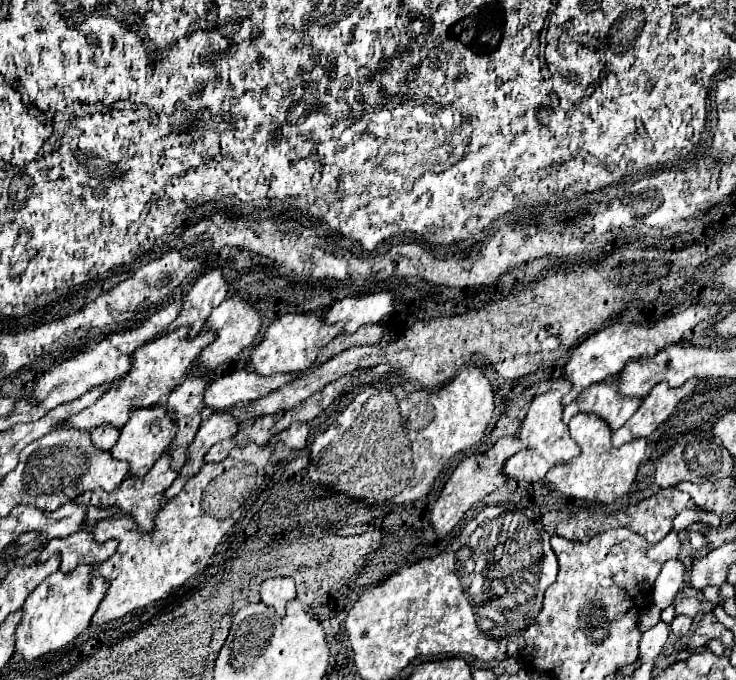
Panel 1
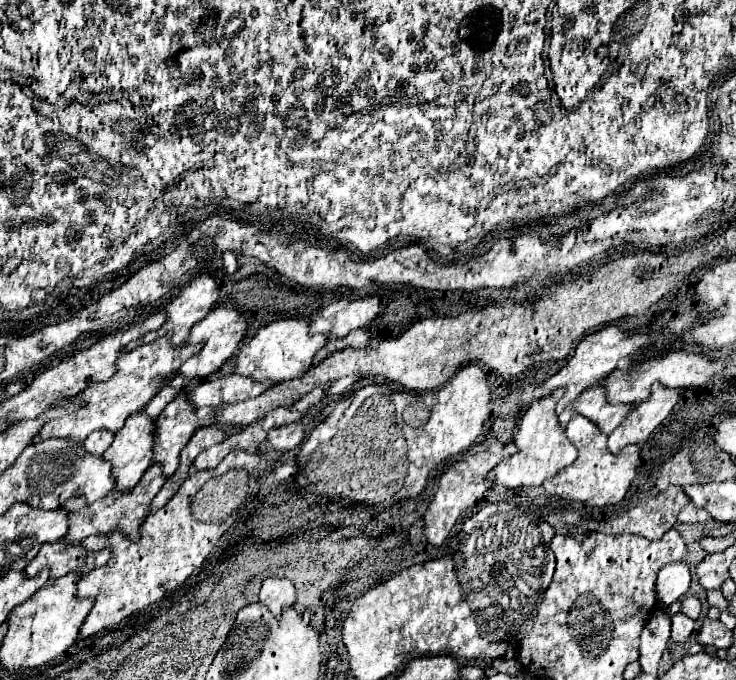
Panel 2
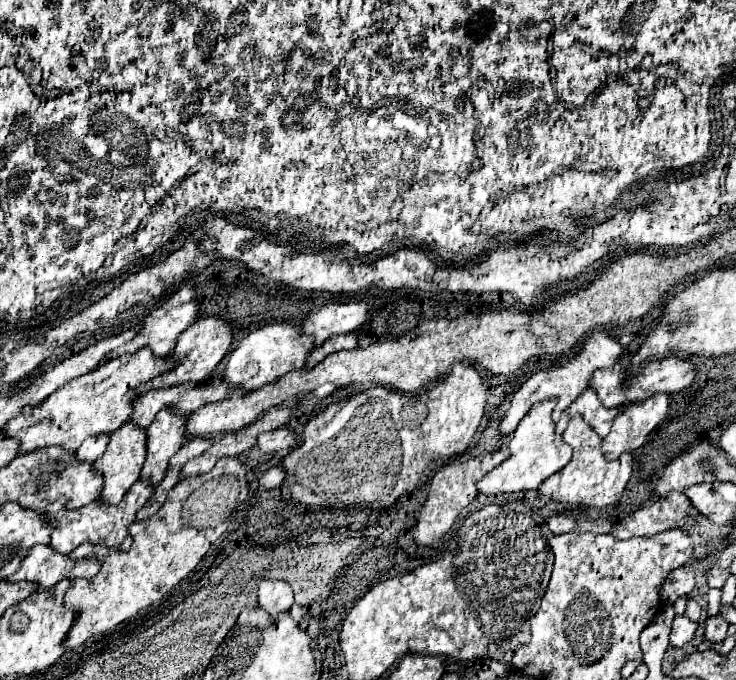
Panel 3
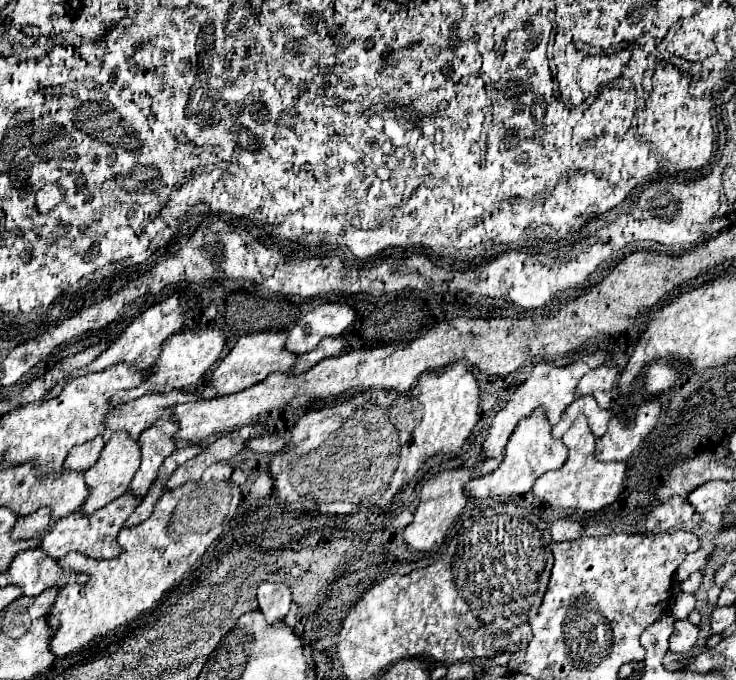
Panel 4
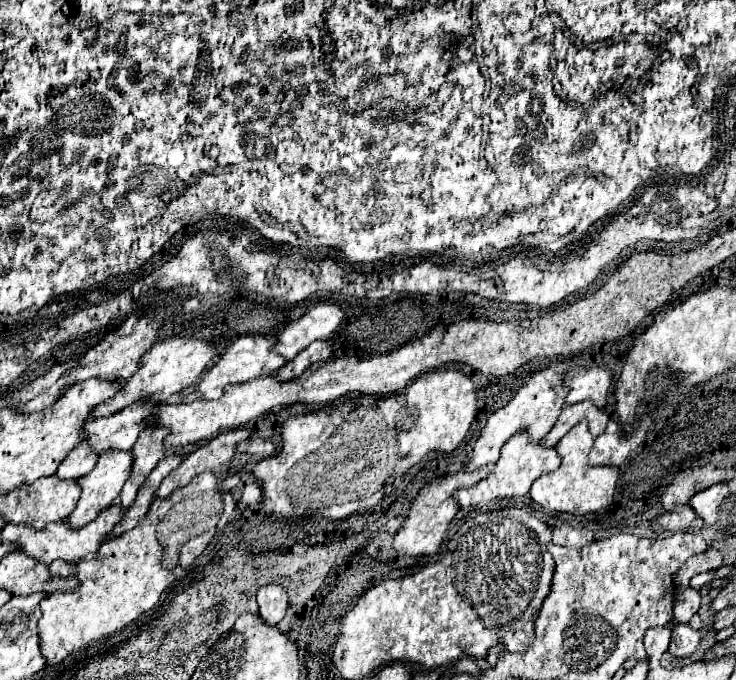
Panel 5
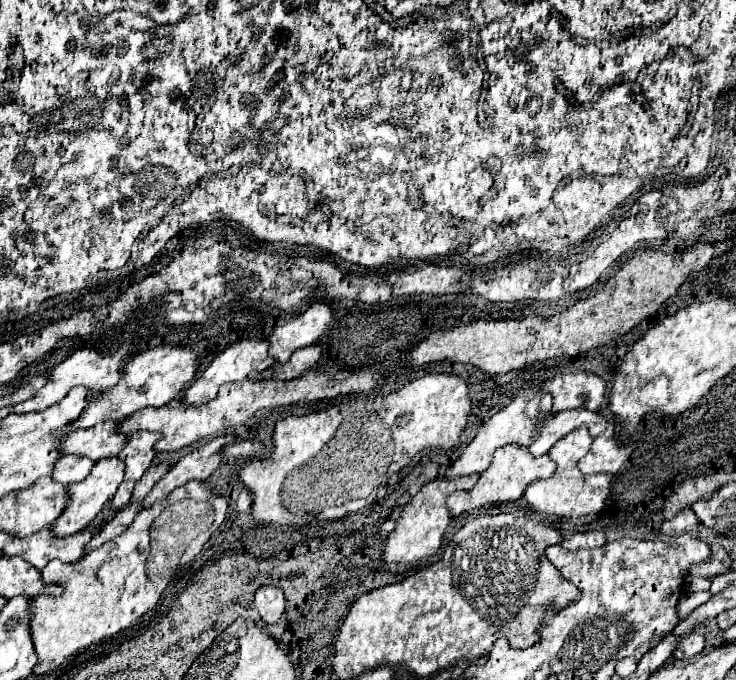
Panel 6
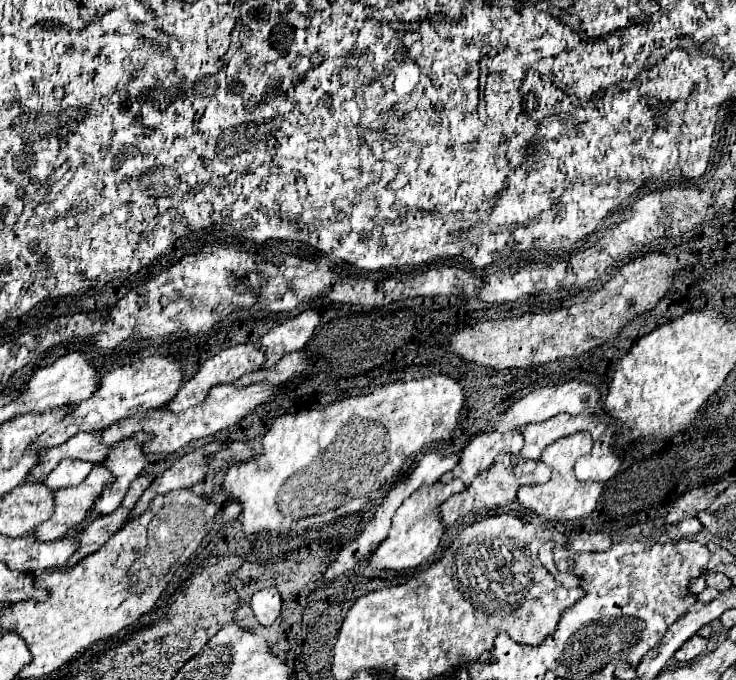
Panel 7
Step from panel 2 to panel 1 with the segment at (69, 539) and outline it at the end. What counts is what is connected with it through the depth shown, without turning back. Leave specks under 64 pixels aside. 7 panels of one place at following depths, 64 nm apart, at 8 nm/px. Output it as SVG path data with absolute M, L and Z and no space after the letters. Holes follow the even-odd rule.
M164 454L160 456L160 460L152 466L152 470L144 476L144 478L126 478L114 492L104 492L104 490L94 490L94 492L86 492L84 496L76 498L74 502L76 504L116 504L116 508L120 508L120 514L122 512L132 512L134 514L134 520L144 526L144 528L154 528L156 526L156 516L160 512L160 508L166 504L166 498L164 498L164 492L170 488L170 484L176 480L178 472L170 468L170 454Z

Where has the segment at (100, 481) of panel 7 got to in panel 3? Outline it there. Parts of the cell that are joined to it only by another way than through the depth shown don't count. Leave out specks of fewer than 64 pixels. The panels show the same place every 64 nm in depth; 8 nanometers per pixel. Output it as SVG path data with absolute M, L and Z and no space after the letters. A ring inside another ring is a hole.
M126 422L120 430L116 430L110 438L110 444L106 452L100 456L100 460L94 462L96 470L104 474L104 490L100 500L106 504L116 504L122 500L122 496L128 492L128 488L140 478L142 466L146 460L146 430L138 428L134 422Z

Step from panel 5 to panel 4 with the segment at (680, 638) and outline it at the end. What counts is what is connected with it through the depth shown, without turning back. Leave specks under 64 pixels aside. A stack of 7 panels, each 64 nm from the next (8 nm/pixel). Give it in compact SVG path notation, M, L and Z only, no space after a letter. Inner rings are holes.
M676 620L674 632L670 636L670 650L672 652L686 652L694 646L698 638L698 626L690 624L688 620Z

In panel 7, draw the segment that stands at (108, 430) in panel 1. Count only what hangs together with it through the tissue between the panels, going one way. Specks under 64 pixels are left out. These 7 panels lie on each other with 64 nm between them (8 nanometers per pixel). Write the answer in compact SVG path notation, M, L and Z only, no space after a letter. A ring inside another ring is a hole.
M62 460L48 476L46 476L46 484L52 486L54 490L60 488L68 488L68 486L76 486L80 484L92 470L94 464L84 462L84 460Z

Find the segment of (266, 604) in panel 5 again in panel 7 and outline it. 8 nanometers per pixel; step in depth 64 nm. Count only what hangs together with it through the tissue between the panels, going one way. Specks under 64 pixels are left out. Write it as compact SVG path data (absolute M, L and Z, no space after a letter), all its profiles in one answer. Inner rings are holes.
M262 588L252 596L252 610L262 626L272 626L280 616L282 598L276 588Z

